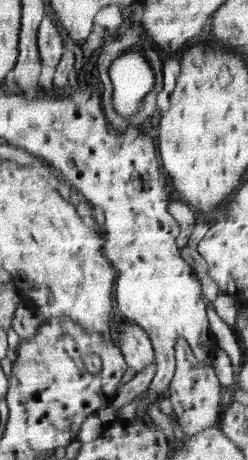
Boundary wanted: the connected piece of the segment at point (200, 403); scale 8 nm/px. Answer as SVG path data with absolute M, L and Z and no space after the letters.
M179 339L178 344L175 345L175 358L177 358L178 367L168 397L174 412L171 417L172 424L173 422L179 424L188 436L195 436L208 428L220 426L221 396L225 389L218 378L213 361L199 361L192 347L184 339Z

